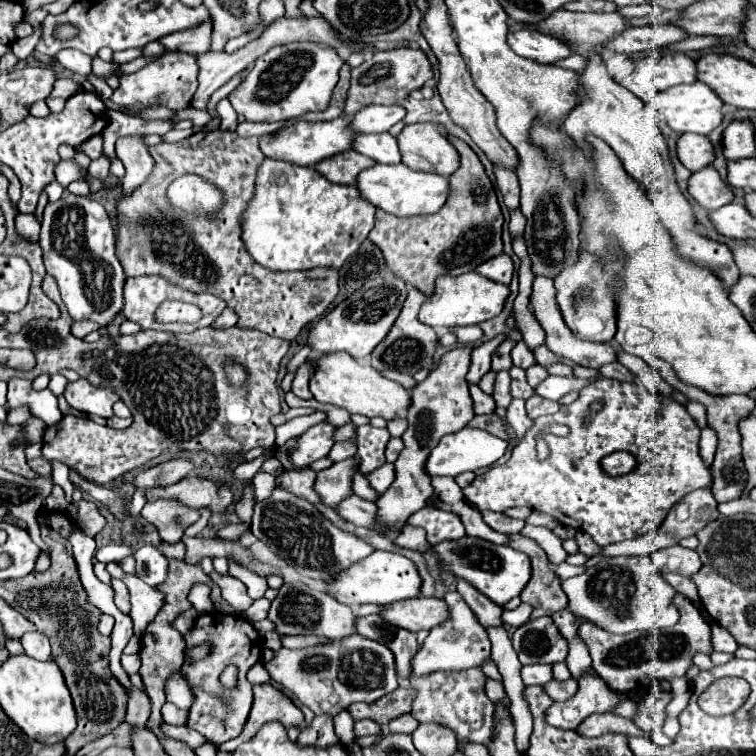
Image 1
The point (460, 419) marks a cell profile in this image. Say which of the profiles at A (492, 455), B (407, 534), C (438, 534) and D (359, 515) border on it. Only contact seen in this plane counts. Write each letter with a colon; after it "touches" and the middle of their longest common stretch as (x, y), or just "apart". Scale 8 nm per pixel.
A: touches (435, 446)
B: touches (401, 528)
C: touches (416, 511)
D: touches (377, 515)

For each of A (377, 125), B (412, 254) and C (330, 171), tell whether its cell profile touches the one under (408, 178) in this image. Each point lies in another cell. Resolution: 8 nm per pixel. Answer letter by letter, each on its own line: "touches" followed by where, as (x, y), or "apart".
A: apart
B: touches (419, 214)
C: touches (360, 172)

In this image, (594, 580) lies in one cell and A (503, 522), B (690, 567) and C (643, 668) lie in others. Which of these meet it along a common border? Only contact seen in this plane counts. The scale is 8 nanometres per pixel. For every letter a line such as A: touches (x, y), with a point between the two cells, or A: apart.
A: apart
B: touches (656, 566)
C: touches (638, 630)

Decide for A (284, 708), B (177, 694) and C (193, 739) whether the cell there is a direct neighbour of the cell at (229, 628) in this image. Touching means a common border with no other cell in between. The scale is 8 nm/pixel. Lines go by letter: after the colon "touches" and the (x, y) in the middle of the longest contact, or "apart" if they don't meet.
A: touches (245, 722)
B: touches (189, 687)
C: touches (198, 732)

